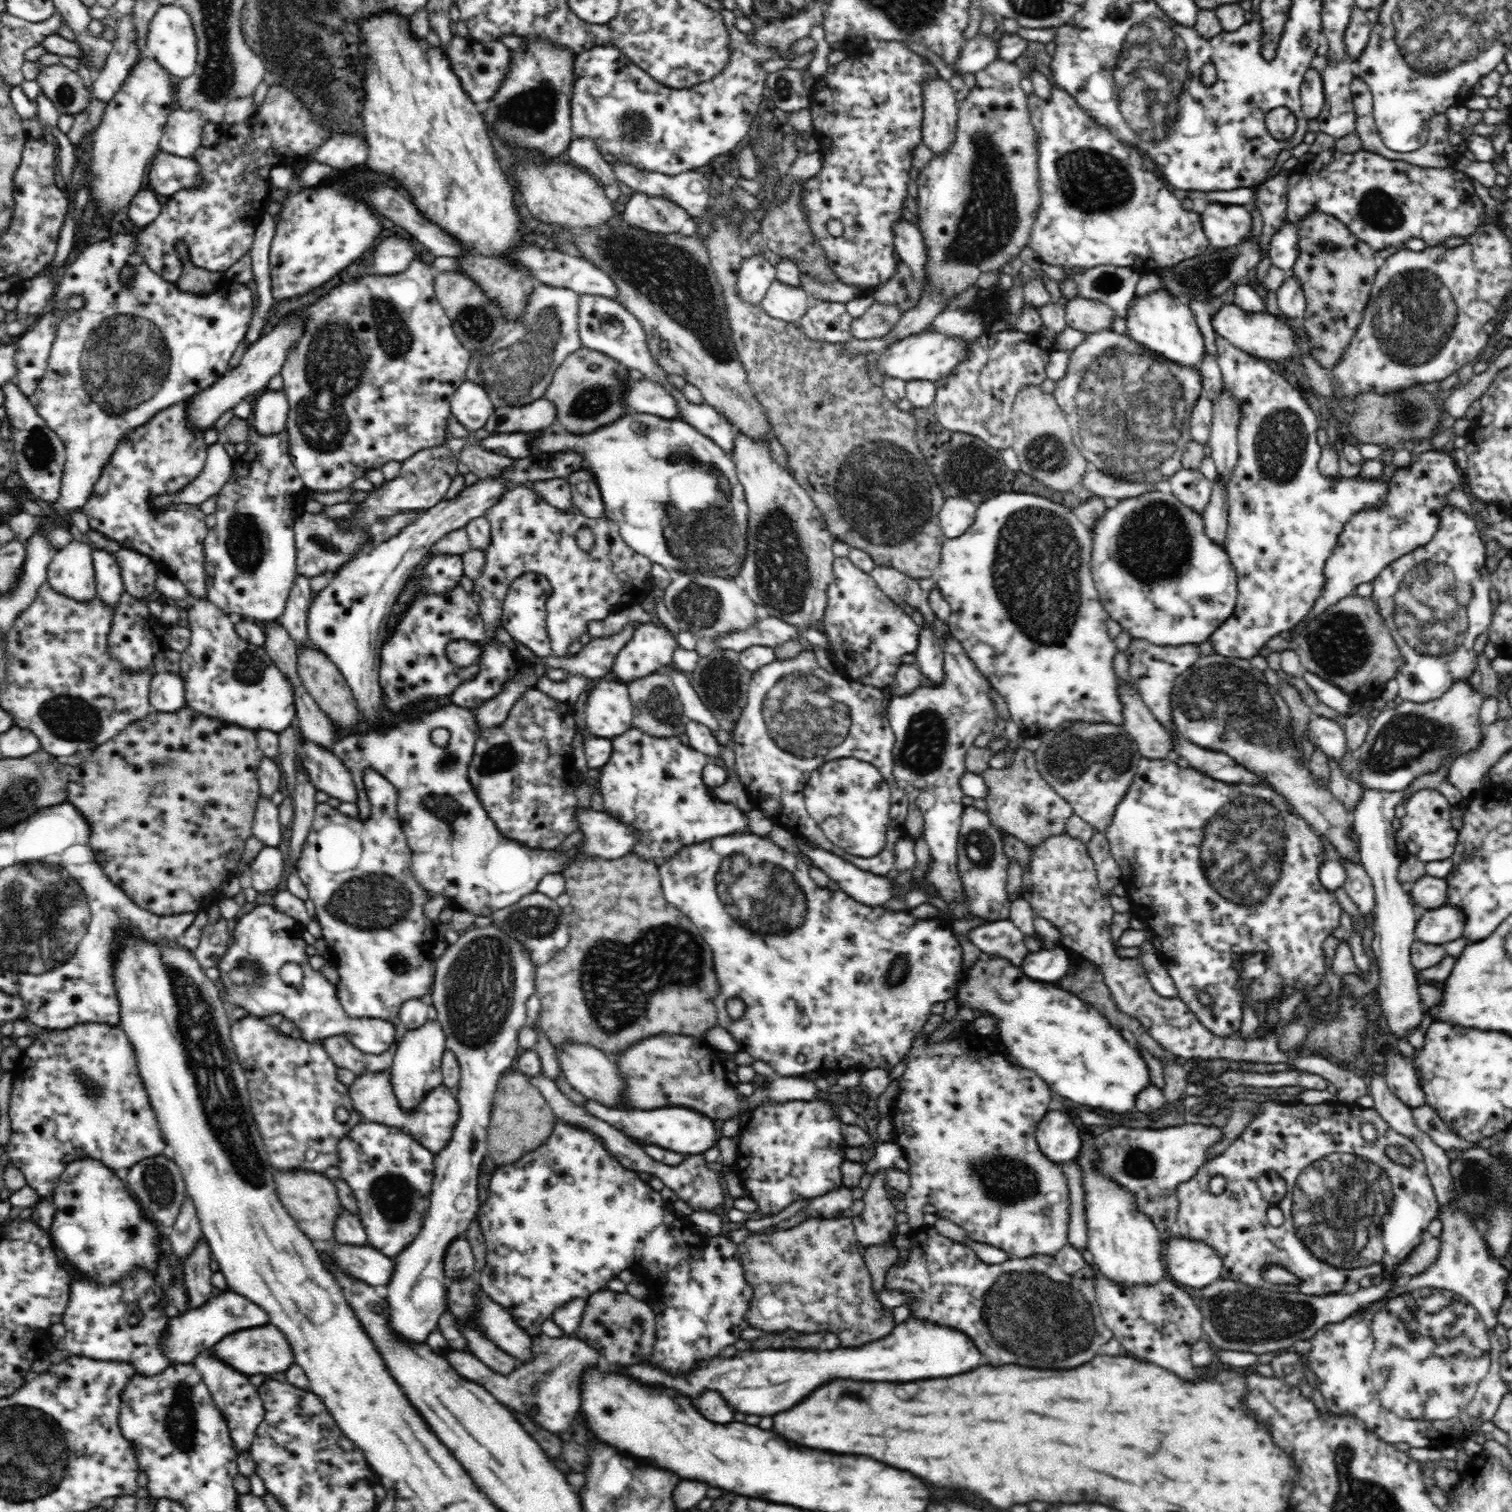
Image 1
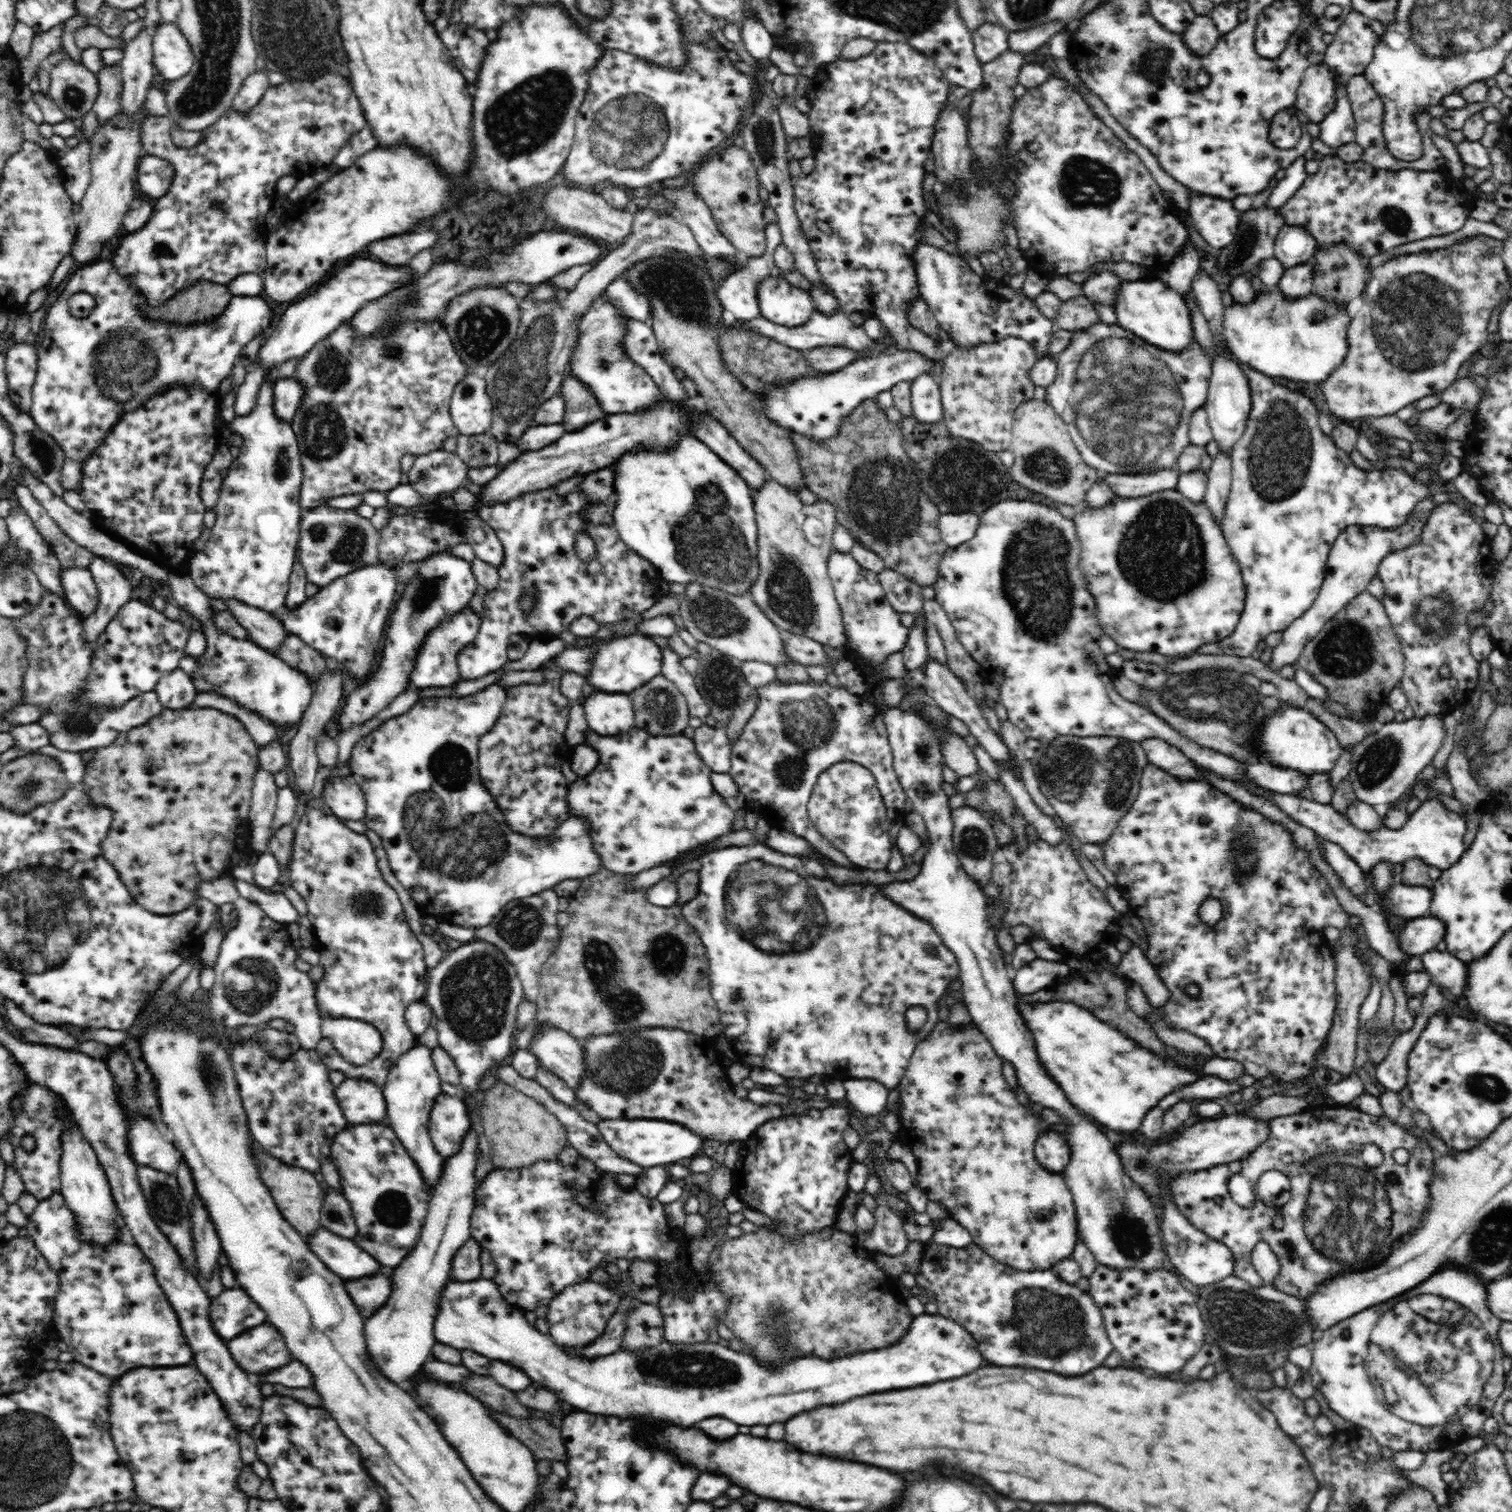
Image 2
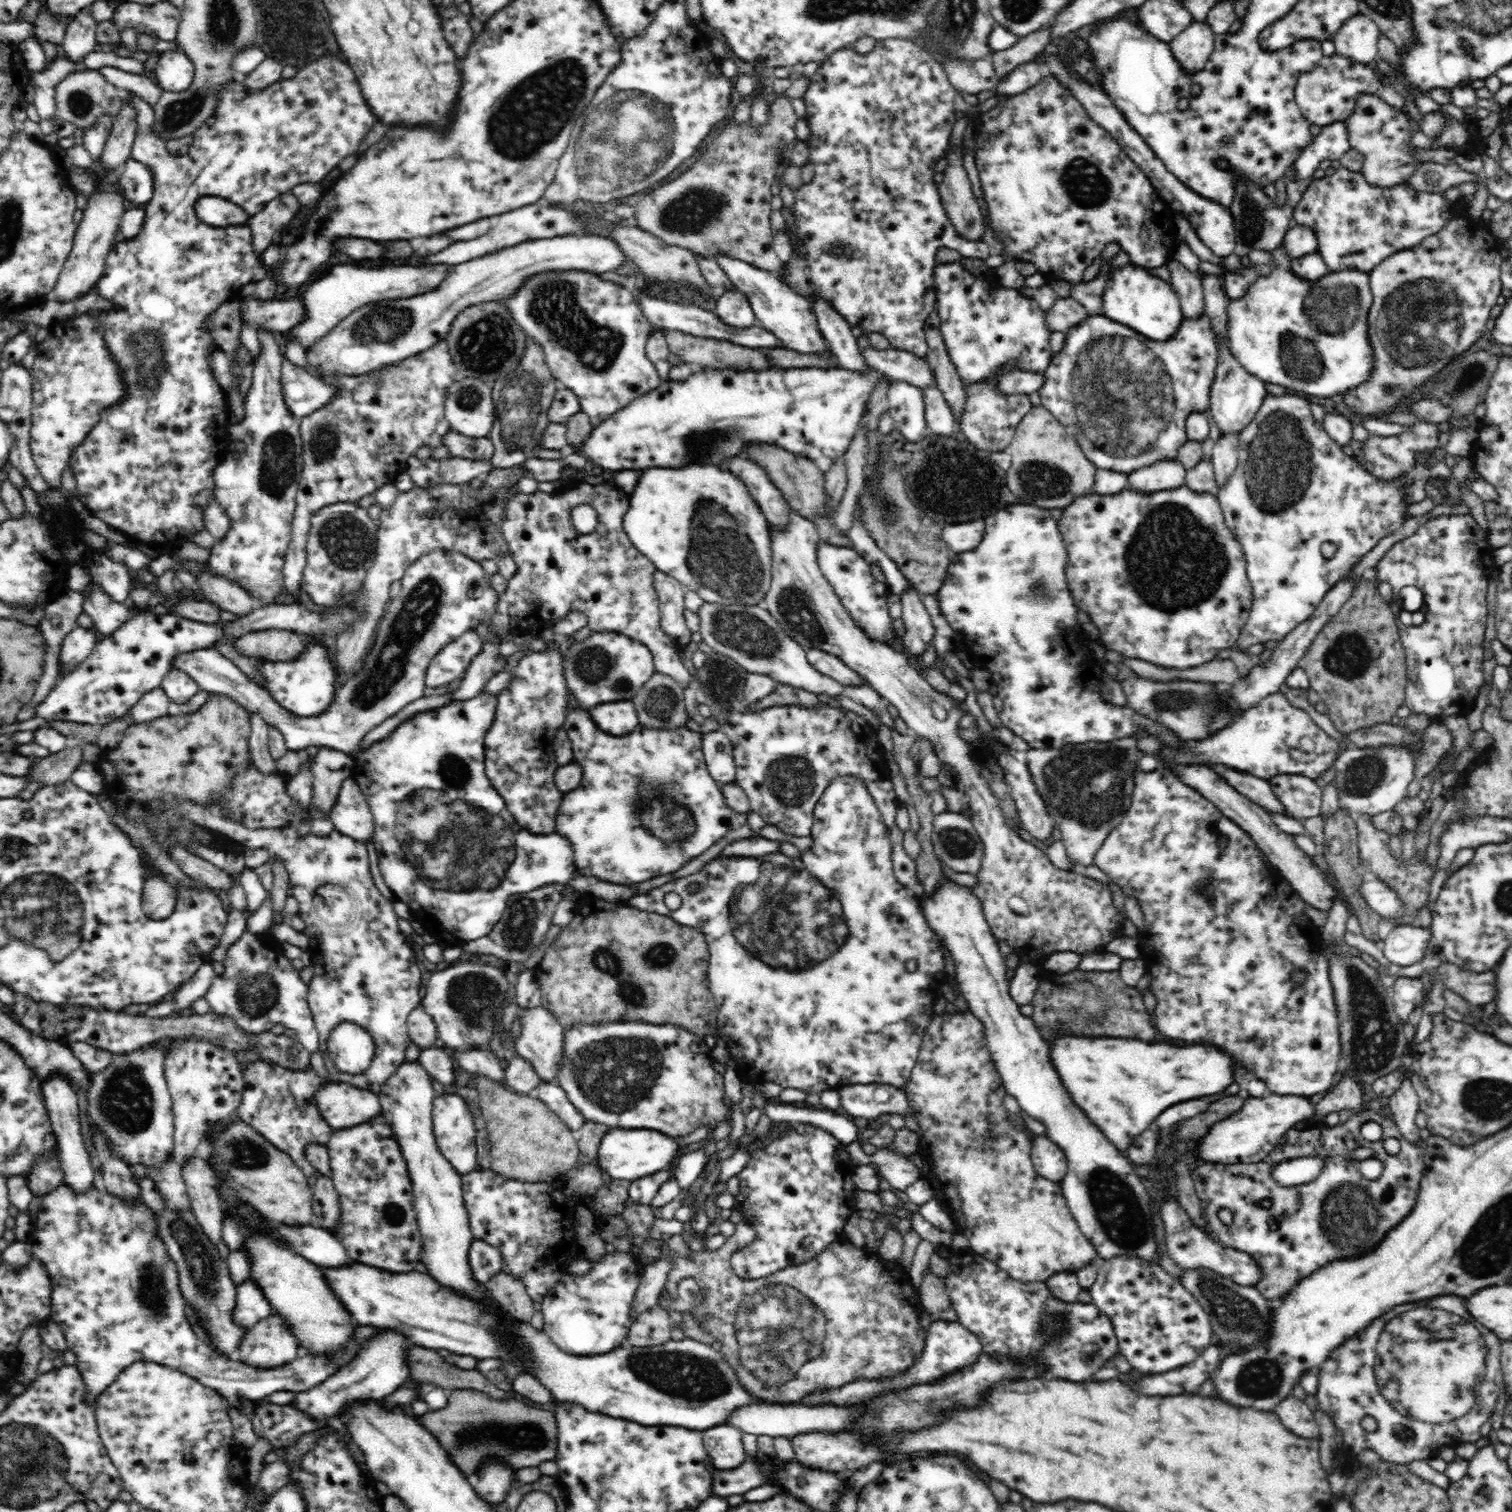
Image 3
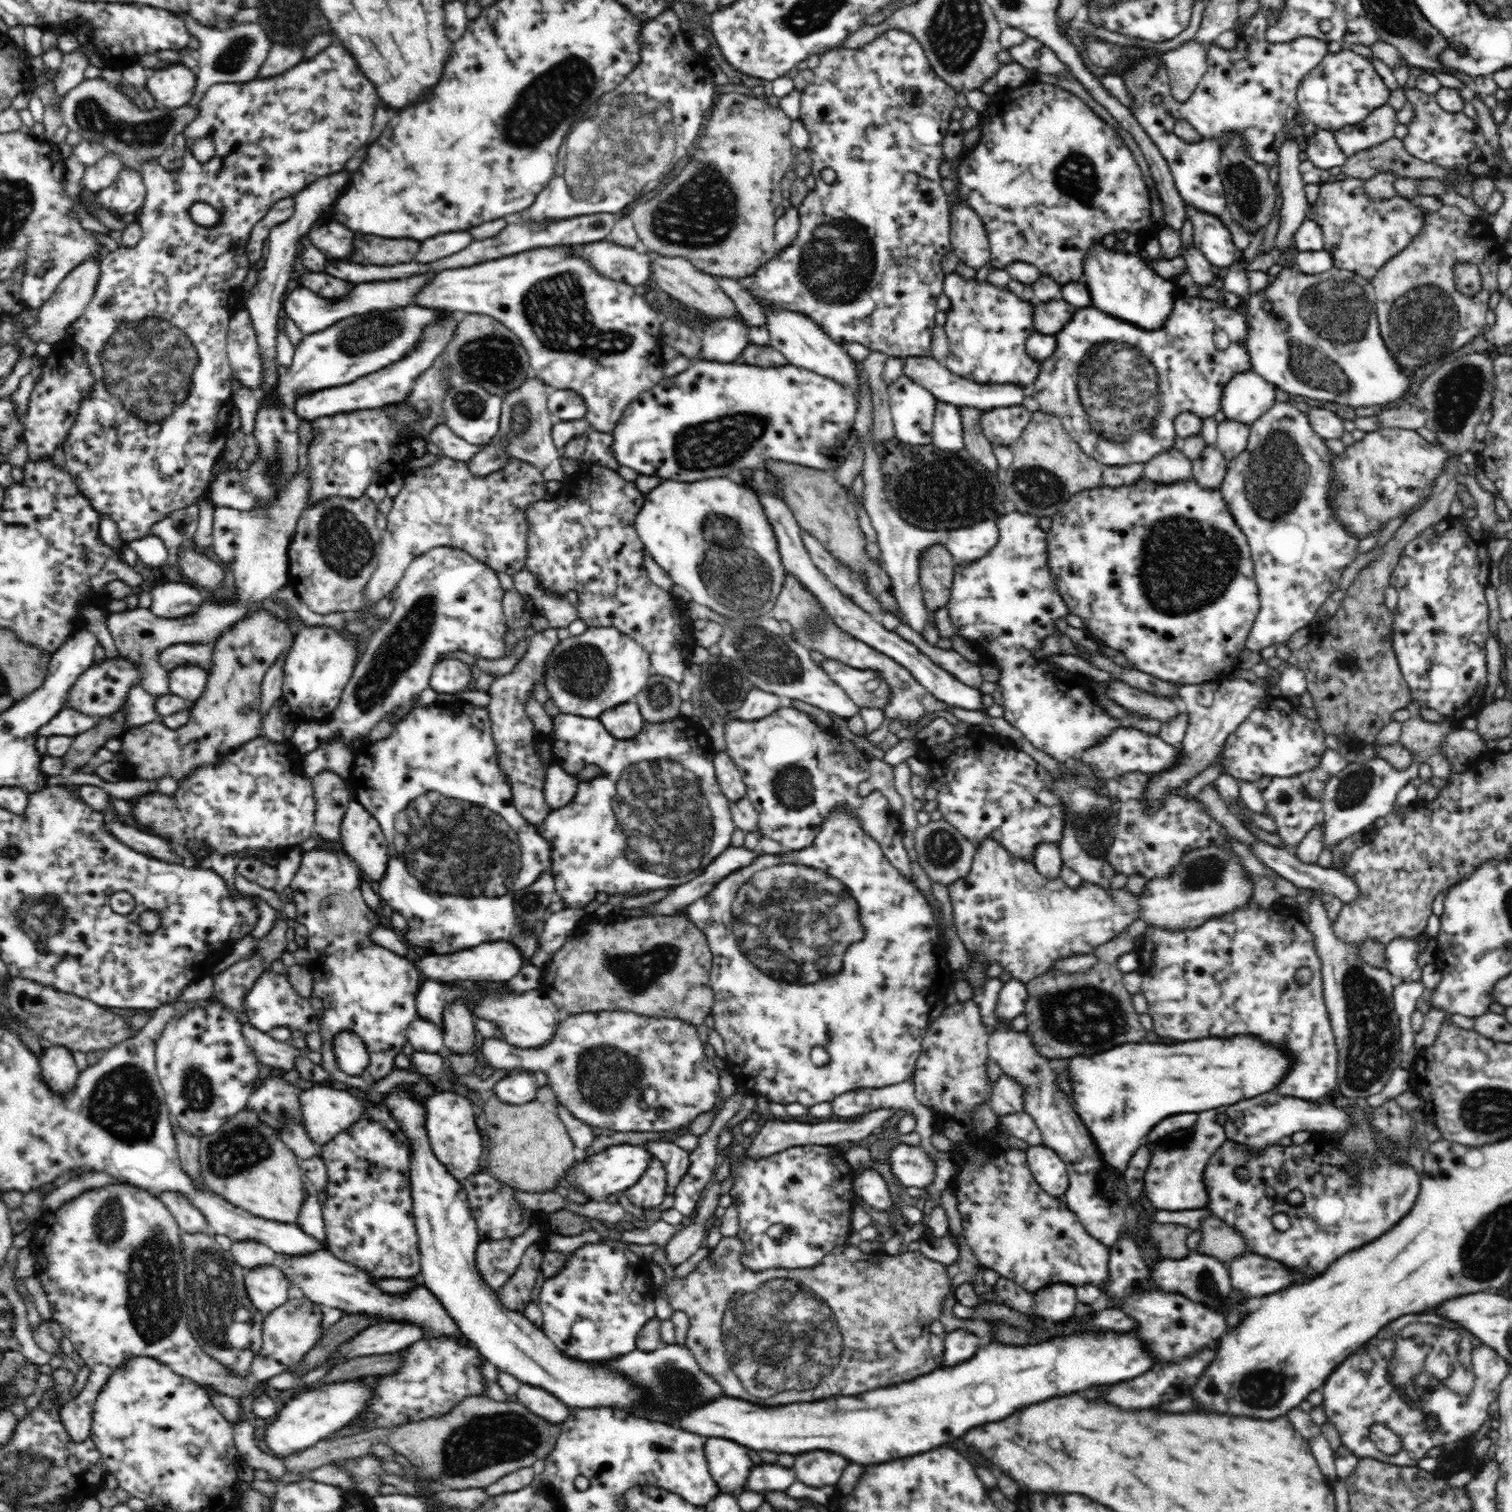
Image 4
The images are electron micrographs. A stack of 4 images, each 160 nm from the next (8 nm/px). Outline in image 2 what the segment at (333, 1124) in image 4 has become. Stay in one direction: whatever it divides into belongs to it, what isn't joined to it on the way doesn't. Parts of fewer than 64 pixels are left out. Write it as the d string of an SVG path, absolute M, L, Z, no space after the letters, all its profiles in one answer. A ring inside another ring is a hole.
M344 1079L335 1087L335 1099L351 1125L389 1124L383 1087L369 1080Z

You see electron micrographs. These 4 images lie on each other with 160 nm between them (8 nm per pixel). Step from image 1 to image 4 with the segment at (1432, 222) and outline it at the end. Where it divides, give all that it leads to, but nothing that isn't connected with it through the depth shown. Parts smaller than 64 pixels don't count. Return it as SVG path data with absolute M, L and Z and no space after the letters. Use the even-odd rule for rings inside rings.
M1348 177L1343 181L1337 180L1333 183L1320 184L1319 197L1315 203L1310 204L1306 218L1313 220L1322 227L1324 249L1332 255L1334 267L1355 271L1356 274L1370 280L1376 276L1376 272L1388 260L1410 244L1410 241L1424 226L1427 214L1427 212L1420 211L1418 207L1414 207L1408 197L1397 195L1394 198L1386 198L1386 200L1372 200L1366 194L1363 180Z

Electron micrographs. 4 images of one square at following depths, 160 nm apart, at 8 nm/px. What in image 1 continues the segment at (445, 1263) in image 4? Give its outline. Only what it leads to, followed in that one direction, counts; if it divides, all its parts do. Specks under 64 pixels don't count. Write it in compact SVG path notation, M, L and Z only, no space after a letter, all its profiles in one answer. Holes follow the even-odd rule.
M426 1020L420 1028L408 1030L399 1042L391 1066L391 1085L402 1109L416 1108L426 1092L443 1084L441 1060L446 1047L446 1036L439 1021Z

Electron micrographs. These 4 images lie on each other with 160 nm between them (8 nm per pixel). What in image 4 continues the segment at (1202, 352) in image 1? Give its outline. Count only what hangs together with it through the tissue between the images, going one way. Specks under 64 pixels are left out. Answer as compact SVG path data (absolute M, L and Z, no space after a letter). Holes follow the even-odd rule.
M1096 241L1084 257L1081 282L1087 286L1096 308L1140 328L1158 330L1172 314L1173 296L1177 287L1175 282L1161 277L1137 253L1108 249L1101 241Z

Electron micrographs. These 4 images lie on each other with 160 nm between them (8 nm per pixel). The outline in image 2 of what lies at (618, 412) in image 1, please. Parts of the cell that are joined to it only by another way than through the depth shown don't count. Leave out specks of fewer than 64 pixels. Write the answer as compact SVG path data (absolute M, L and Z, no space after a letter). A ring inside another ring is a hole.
M568 372L561 385L561 396L564 397L565 404L562 423L566 432L579 431L607 415L599 407L599 401L592 390L572 372Z

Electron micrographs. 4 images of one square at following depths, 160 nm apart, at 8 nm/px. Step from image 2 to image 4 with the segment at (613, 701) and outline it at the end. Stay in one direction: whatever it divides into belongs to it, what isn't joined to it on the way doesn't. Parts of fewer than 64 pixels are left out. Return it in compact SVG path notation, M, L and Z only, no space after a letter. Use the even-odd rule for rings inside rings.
M634 701L604 710L598 718L606 730L620 740L628 740L636 736L645 723L639 706Z

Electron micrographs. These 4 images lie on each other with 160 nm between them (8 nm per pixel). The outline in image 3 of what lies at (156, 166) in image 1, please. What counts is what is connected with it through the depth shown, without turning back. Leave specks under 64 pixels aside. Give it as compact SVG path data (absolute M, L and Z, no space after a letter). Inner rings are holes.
M132 158L128 159L117 179L119 187L123 188L123 198L129 200L130 204L144 206L152 198L153 178L145 164Z

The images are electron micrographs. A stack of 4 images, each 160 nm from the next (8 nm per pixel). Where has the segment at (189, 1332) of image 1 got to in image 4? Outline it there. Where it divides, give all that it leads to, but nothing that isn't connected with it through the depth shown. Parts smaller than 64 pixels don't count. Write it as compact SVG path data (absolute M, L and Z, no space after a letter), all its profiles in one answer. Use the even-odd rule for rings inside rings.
M262 1265L245 1271L243 1277L253 1307L264 1316L289 1300L291 1284L280 1269Z

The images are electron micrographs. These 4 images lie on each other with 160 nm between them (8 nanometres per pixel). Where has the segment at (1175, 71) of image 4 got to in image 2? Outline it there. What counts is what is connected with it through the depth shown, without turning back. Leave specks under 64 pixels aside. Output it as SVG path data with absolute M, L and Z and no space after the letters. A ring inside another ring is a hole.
M1196 15L1182 32L1183 40L1192 52L1204 54L1210 52L1222 35L1209 15Z

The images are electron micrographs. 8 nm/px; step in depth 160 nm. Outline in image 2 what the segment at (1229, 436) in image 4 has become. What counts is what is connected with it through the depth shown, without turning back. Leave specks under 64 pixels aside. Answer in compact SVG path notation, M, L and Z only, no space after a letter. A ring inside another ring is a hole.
M1218 452L1207 472L1208 484L1202 502L1210 509L1216 523L1221 524L1232 480L1231 454Z

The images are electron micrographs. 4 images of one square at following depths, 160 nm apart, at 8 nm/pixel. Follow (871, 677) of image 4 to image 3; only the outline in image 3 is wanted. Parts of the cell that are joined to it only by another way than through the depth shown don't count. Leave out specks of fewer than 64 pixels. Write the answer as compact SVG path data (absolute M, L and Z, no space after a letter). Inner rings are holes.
M806 649L806 657L818 672L833 678L843 686L860 686L867 684L866 679L856 674L840 657L818 649Z

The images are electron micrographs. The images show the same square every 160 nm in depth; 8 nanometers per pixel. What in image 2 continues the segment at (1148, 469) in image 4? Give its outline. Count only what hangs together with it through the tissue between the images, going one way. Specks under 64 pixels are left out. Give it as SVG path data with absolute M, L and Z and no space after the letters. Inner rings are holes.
M1175 468L1160 469L1144 474L1112 474L1099 473L1098 478L1104 479L1114 496L1136 498L1148 496L1163 490L1174 490L1181 472Z

